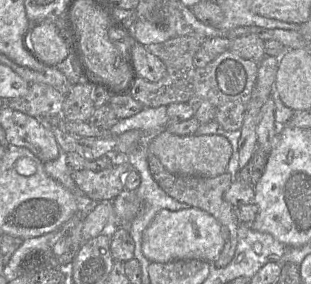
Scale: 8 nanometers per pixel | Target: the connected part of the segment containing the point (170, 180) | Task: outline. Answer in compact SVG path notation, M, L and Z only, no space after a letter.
M150 152L147 153L147 160L152 177L170 197L190 207L208 212L226 229L225 245L218 259L215 261L215 265L217 267L227 266L234 258L238 243L239 222L235 215L236 208L224 199L225 192L233 183L233 177L228 172L216 177L177 175L166 170L161 161Z

